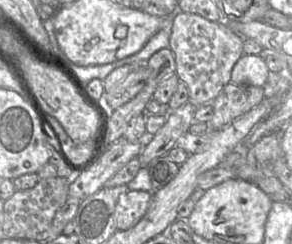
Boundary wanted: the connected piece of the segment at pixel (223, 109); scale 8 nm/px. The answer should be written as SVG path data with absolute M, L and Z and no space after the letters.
M229 82L212 101L211 129L220 129L235 118L257 106L263 99L264 88Z

